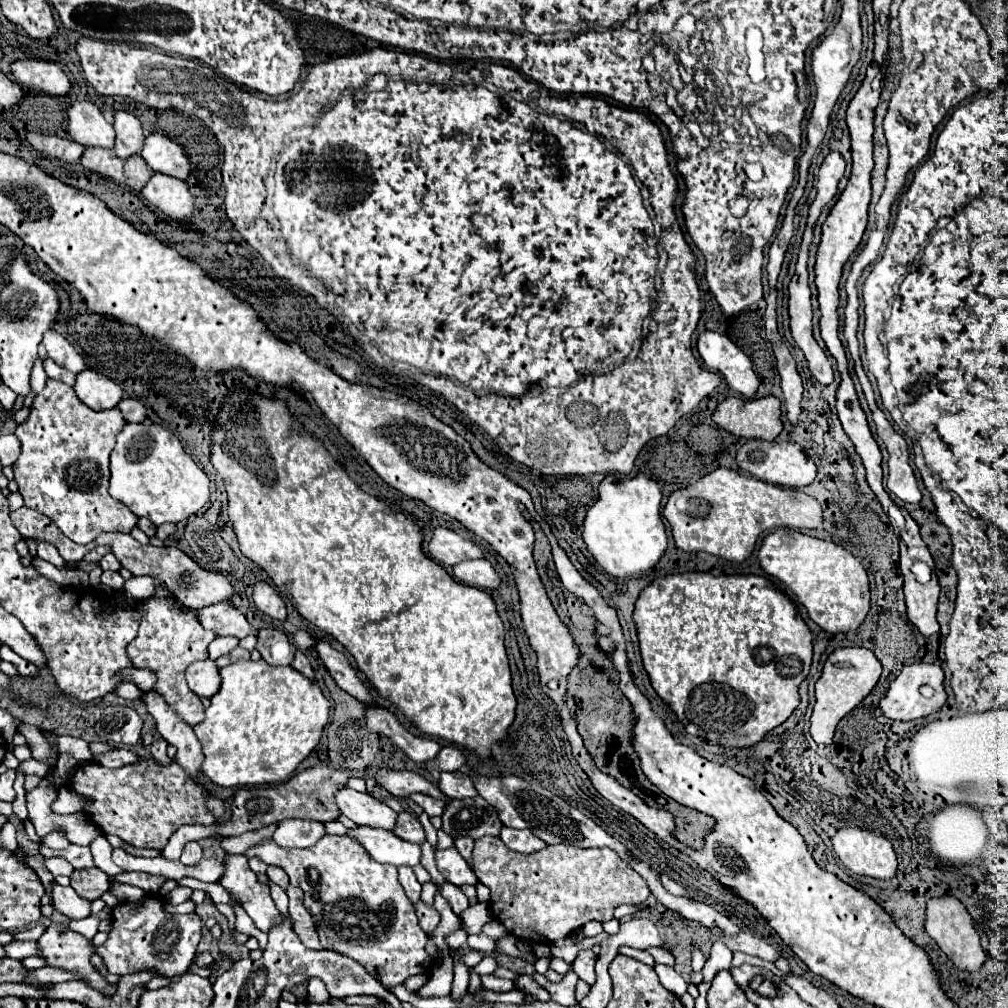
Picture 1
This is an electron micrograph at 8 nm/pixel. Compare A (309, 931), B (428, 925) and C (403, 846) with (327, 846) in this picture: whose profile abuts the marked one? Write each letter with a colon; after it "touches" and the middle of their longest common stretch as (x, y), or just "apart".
A: touches (309, 912)
B: touches (418, 921)
C: touches (369, 853)

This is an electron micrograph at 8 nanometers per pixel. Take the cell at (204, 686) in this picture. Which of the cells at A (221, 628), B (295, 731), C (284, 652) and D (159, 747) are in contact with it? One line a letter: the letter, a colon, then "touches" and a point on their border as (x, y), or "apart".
A: apart
B: touches (220, 683)
C: apart
D: apart

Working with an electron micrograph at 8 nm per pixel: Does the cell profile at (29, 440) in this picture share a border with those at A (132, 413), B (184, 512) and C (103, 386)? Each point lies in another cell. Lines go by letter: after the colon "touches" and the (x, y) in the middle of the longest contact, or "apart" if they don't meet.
A: touches (122, 414)
B: touches (109, 476)
C: touches (88, 405)

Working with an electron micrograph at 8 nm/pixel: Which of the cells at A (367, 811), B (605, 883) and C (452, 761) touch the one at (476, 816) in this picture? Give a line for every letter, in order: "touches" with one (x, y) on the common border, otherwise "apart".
A: apart
B: touches (485, 835)
C: apart

